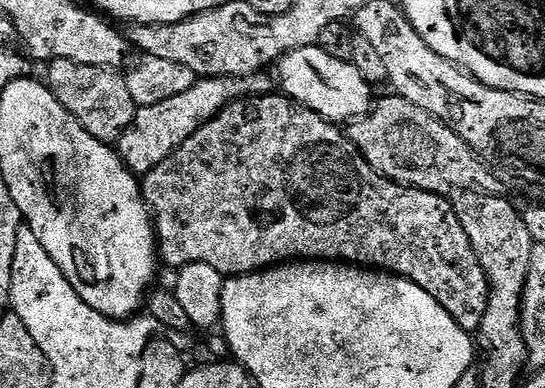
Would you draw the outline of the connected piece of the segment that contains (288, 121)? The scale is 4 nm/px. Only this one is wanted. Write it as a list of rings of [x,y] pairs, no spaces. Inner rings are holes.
[[[270,94],[267,96],[250,96],[236,100],[228,104],[226,108],[211,122],[207,122],[183,146],[179,146],[155,170],[144,173],[143,195],[146,204],[149,205],[153,217],[153,226],[157,234],[157,247],[162,261],[165,260],[173,267],[180,270],[186,264],[203,262],[215,266],[222,276],[232,278],[245,276],[249,272],[260,272],[286,262],[300,260],[332,260],[334,262],[348,262],[354,266],[364,266],[382,272],[388,272],[394,276],[403,276],[413,284],[419,285],[431,298],[435,298],[451,314],[453,321],[464,332],[476,333],[483,322],[483,314],[487,314],[487,302],[489,301],[489,279],[485,276],[483,266],[475,254],[475,250],[460,225],[459,218],[453,209],[452,203],[444,196],[437,196],[433,192],[424,192],[418,188],[408,188],[397,184],[381,176],[363,158],[363,154],[349,141],[348,135],[338,125],[330,120],[325,120],[315,110],[303,107],[295,100],[290,100],[284,94]]]

